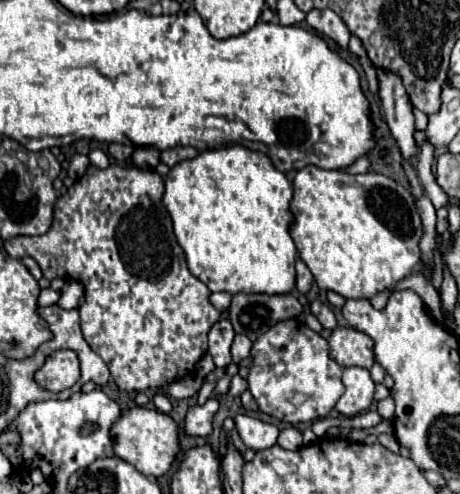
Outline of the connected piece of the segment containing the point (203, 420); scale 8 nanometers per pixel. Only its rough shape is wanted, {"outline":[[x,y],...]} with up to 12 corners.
{"outline":[[218,401],[190,405],[186,431],[210,435]]}

